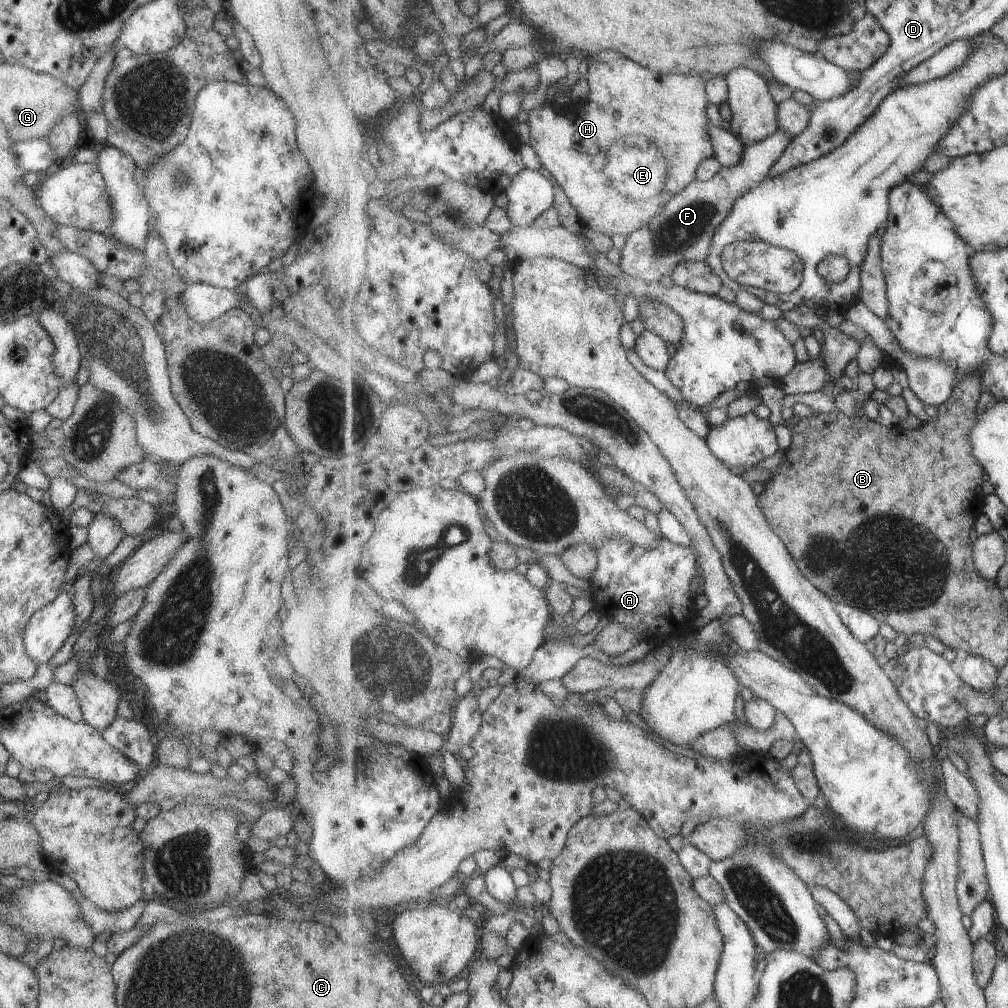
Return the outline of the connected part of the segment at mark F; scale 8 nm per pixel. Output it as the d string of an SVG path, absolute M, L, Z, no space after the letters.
M778 130L776 134L770 136L766 140L747 146L744 154L744 160L732 168L723 167L718 176L714 176L712 180L703 181L694 180L690 186L687 186L680 194L676 194L664 210L660 210L656 216L650 220L650 224L642 226L640 230L632 233L628 237L628 241L622 250L622 259L620 267L636 278L642 278L646 282L661 282L664 276L672 276L674 270L682 264L682 262L706 261L710 252L712 252L712 244L714 244L714 236L718 232L718 228L728 220L730 212L734 210L736 202L746 196L748 192L752 192L757 186L760 186L766 178L769 177L770 171L780 162L780 159L786 154L786 150L790 148L790 144L794 142L794 138L786 132L786 130Z

